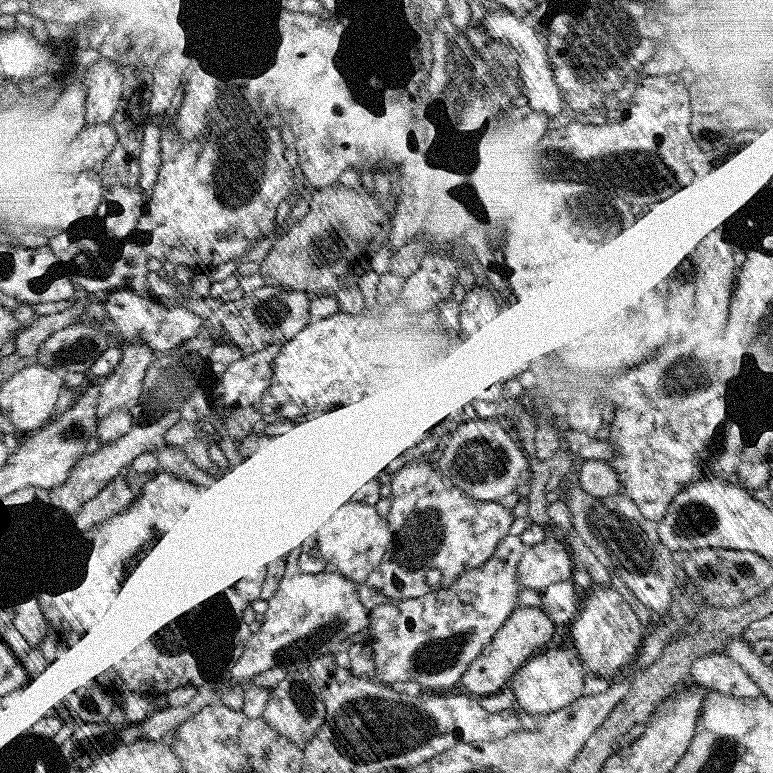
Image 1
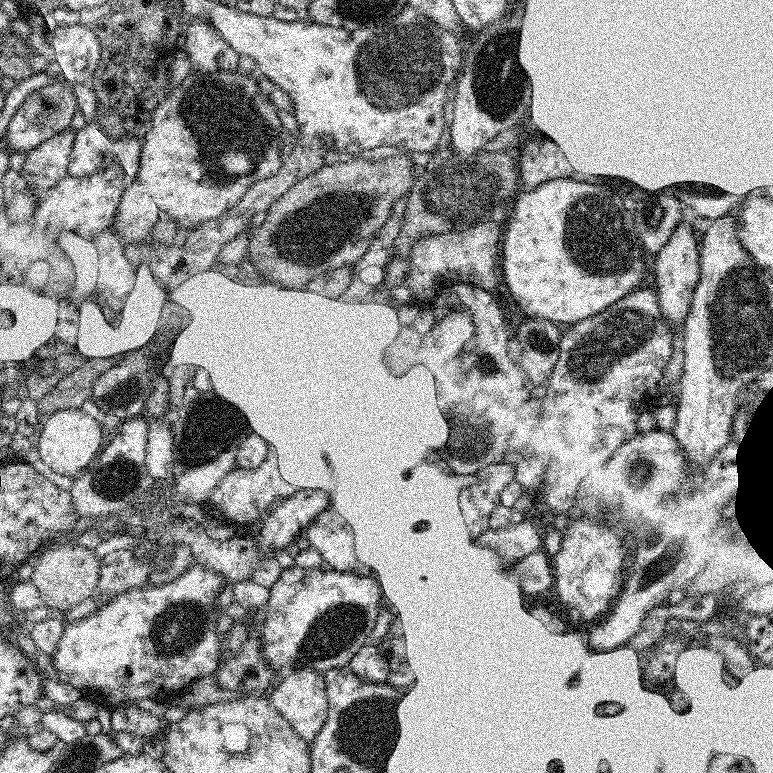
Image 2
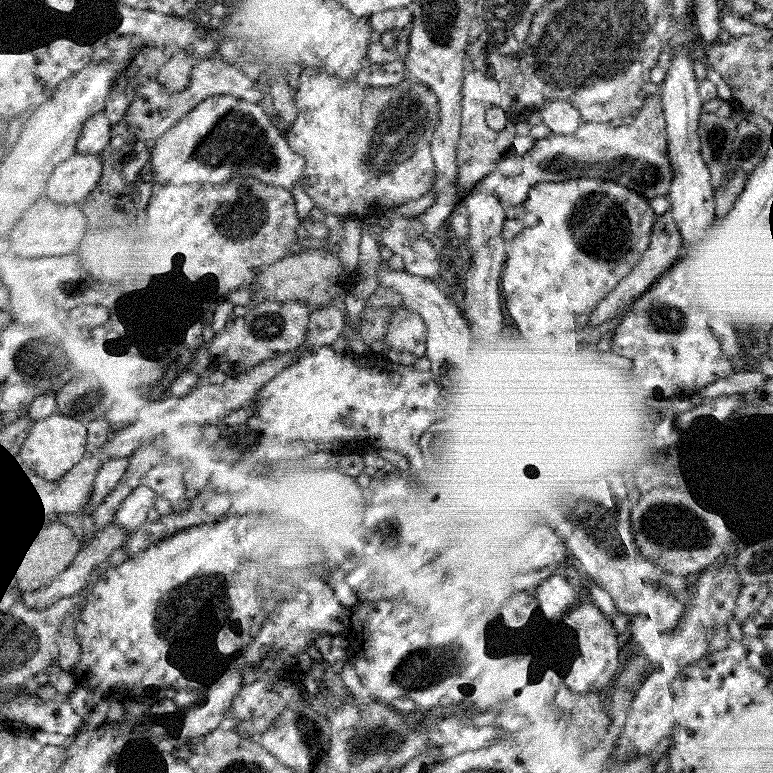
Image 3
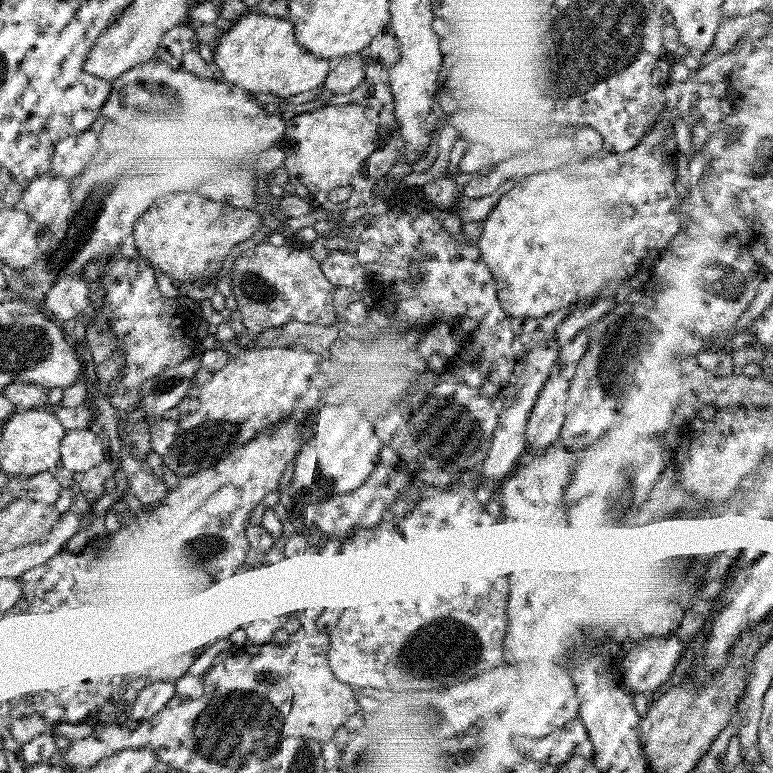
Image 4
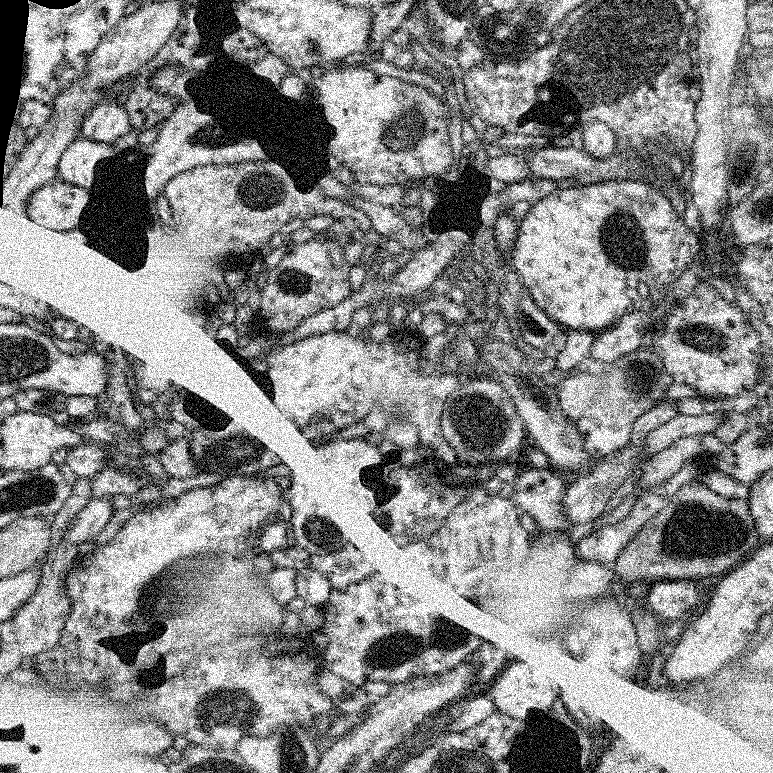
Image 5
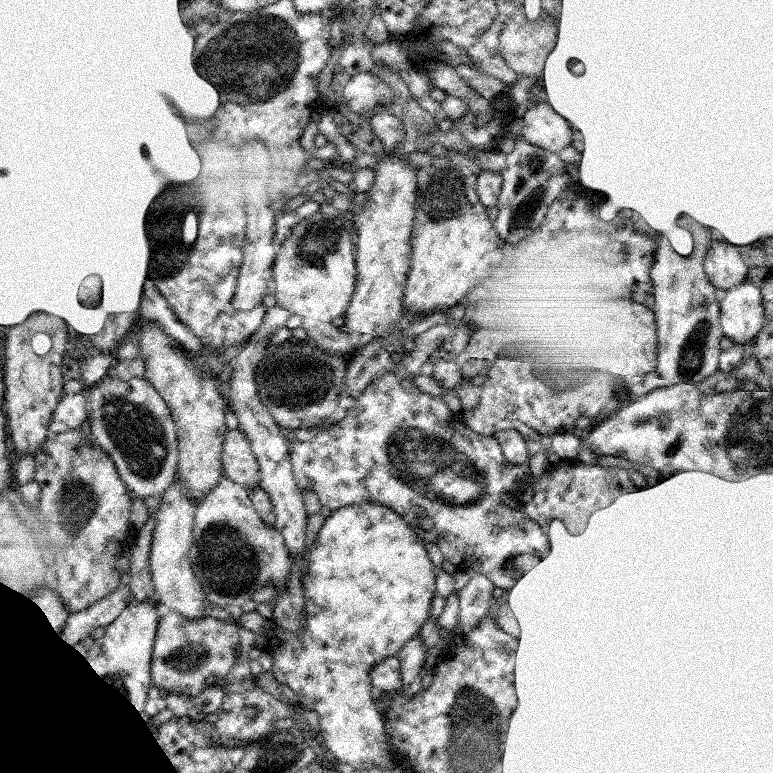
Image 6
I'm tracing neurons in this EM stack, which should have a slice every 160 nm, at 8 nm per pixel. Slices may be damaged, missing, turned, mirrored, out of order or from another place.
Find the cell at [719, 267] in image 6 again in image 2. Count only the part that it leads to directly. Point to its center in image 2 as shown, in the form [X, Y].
[97, 145]

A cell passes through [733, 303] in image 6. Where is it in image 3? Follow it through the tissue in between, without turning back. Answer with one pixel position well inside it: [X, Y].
[95, 139]

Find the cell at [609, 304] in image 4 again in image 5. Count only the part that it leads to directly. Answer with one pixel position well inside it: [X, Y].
[580, 344]

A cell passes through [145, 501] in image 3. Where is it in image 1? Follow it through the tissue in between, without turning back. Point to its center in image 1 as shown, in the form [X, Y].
[118, 423]

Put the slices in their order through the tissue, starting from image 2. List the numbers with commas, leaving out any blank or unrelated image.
2, 1, 3, 5, 4, 6

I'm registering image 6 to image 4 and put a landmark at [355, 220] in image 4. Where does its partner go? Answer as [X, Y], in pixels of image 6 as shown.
[533, 489]

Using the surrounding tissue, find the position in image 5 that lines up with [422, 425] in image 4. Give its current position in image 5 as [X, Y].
[448, 435]

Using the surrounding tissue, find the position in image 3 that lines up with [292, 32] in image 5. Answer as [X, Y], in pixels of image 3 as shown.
[271, 63]

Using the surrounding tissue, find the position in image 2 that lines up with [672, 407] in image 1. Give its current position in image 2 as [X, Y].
[622, 355]

